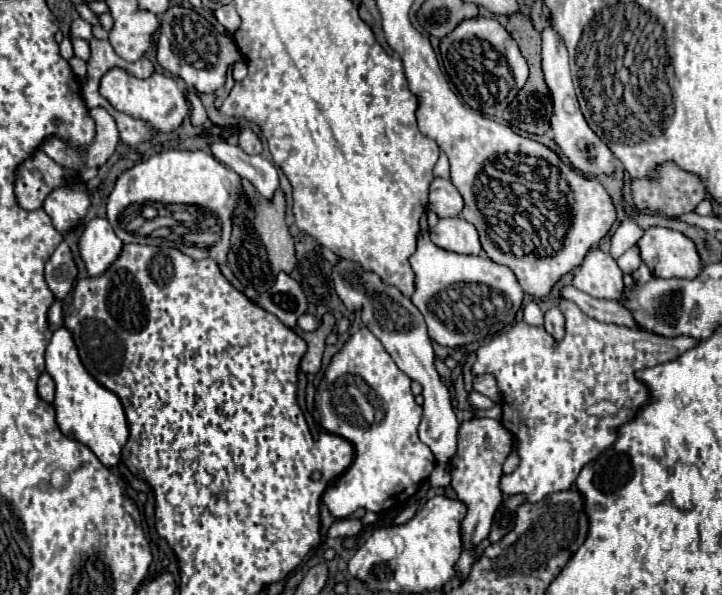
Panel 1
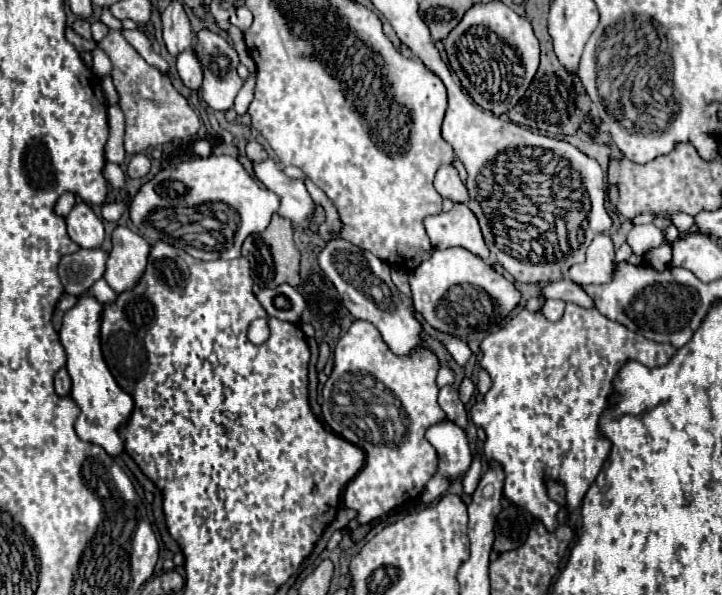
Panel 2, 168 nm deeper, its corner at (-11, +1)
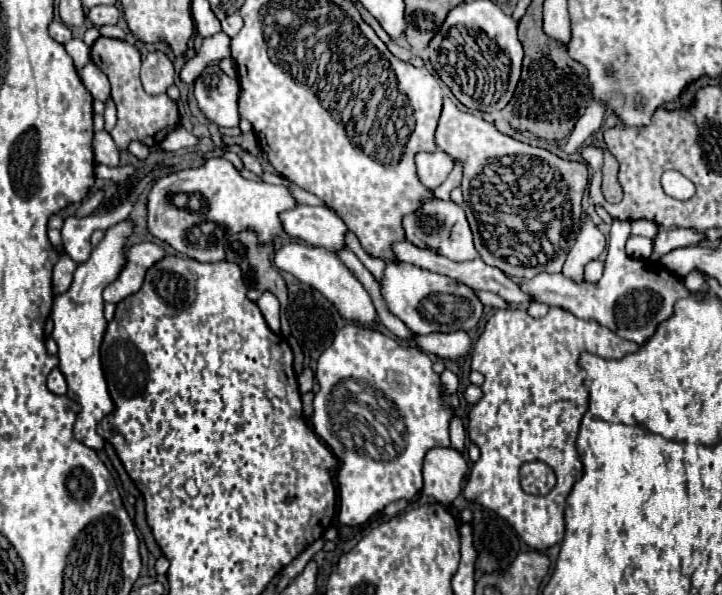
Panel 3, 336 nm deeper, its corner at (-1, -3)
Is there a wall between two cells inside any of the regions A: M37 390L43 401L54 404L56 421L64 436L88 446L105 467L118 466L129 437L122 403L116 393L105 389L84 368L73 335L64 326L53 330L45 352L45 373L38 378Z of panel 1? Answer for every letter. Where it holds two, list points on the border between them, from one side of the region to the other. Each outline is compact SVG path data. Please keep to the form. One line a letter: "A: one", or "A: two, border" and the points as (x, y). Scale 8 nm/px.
A: two, border (45, 372), (53, 380), (53, 403)

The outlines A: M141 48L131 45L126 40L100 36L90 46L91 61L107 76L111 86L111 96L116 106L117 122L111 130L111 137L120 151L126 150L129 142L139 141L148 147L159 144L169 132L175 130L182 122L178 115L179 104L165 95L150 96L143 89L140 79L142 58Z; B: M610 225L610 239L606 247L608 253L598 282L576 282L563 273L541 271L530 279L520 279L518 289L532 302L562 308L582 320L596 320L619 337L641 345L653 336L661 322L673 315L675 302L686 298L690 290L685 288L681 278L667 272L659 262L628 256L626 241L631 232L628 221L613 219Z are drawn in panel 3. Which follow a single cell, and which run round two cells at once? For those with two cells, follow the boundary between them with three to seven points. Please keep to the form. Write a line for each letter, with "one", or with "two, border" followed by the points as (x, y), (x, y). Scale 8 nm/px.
A: one
B: one

